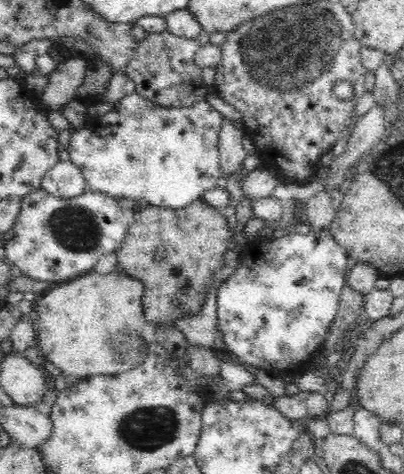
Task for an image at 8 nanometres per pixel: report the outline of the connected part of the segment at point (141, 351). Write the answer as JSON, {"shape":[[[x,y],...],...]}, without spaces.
{"shape":[[[91,271],[63,285],[46,290],[38,297],[35,307],[38,319],[35,322],[37,350],[42,360],[52,361],[64,375],[84,379],[93,375],[114,375],[142,364],[148,353],[148,344],[142,333],[146,327],[146,316],[142,295],[144,283],[124,272],[99,275]]]}

